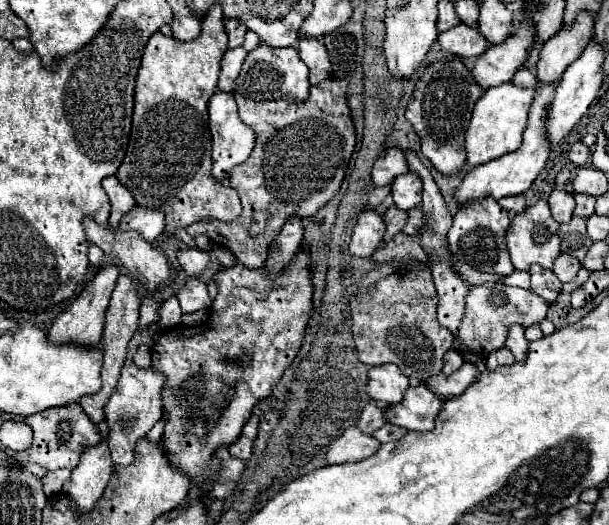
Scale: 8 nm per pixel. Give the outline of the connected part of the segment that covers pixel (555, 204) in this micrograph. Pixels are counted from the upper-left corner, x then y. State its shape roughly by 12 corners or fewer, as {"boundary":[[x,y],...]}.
{"boundary":[[552,191],[548,205],[558,223],[572,219],[574,195]]}

